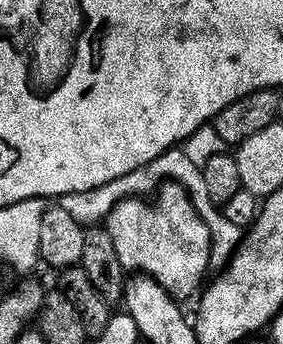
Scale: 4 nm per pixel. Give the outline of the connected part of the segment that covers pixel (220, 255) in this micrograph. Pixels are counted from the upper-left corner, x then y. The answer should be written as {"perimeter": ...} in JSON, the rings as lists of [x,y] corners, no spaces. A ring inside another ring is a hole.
{"perimeter":[[[172,148],[154,160],[149,166],[141,171],[134,171],[125,178],[119,178],[116,182],[106,183],[105,186],[95,190],[83,191],[81,194],[69,194],[62,197],[61,206],[83,227],[96,227],[104,223],[112,211],[123,200],[143,198],[152,195],[164,182],[174,182],[182,185],[190,194],[194,208],[201,214],[203,221],[209,226],[211,238],[211,265],[214,269],[224,269],[232,257],[237,253],[244,237],[244,229],[234,225],[229,218],[225,217],[222,207],[215,204],[206,185],[202,165],[195,162],[183,148]]]}

